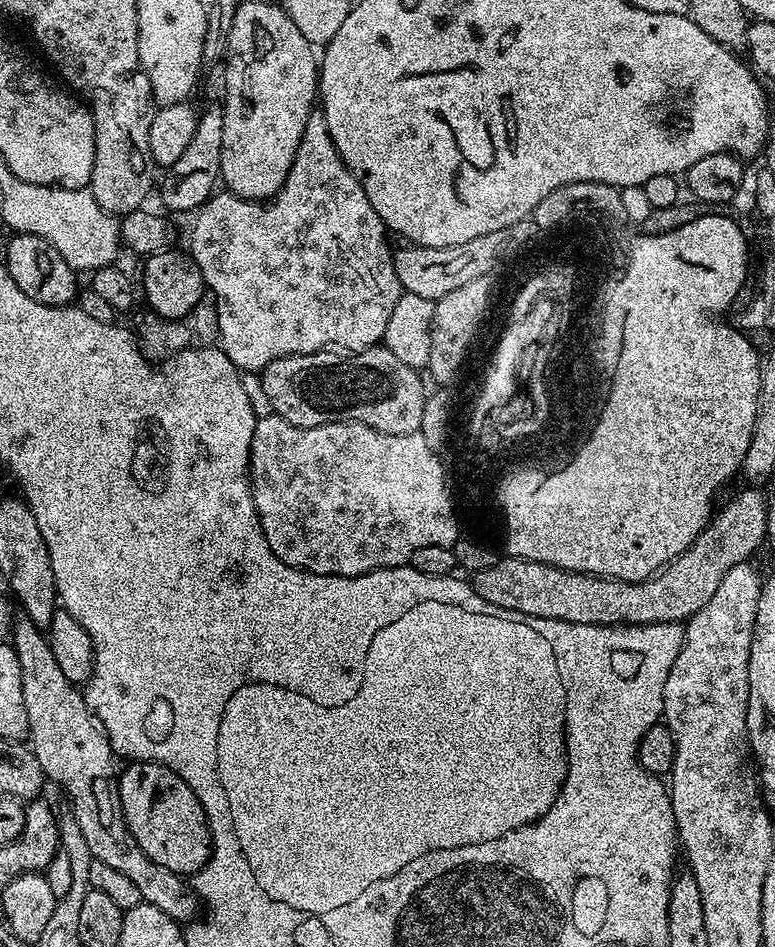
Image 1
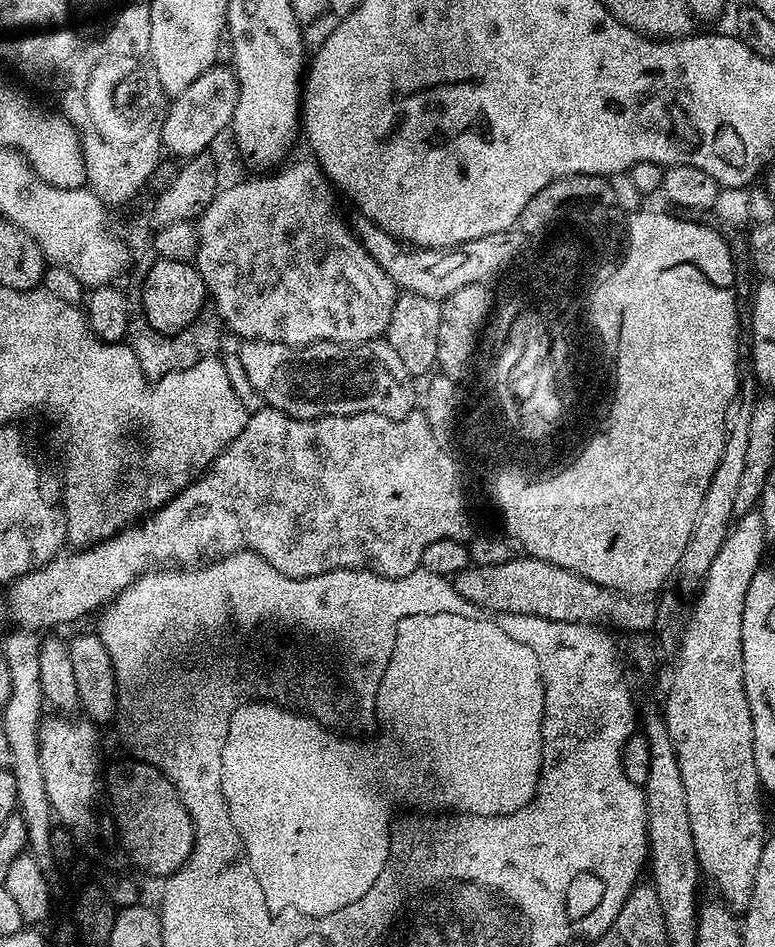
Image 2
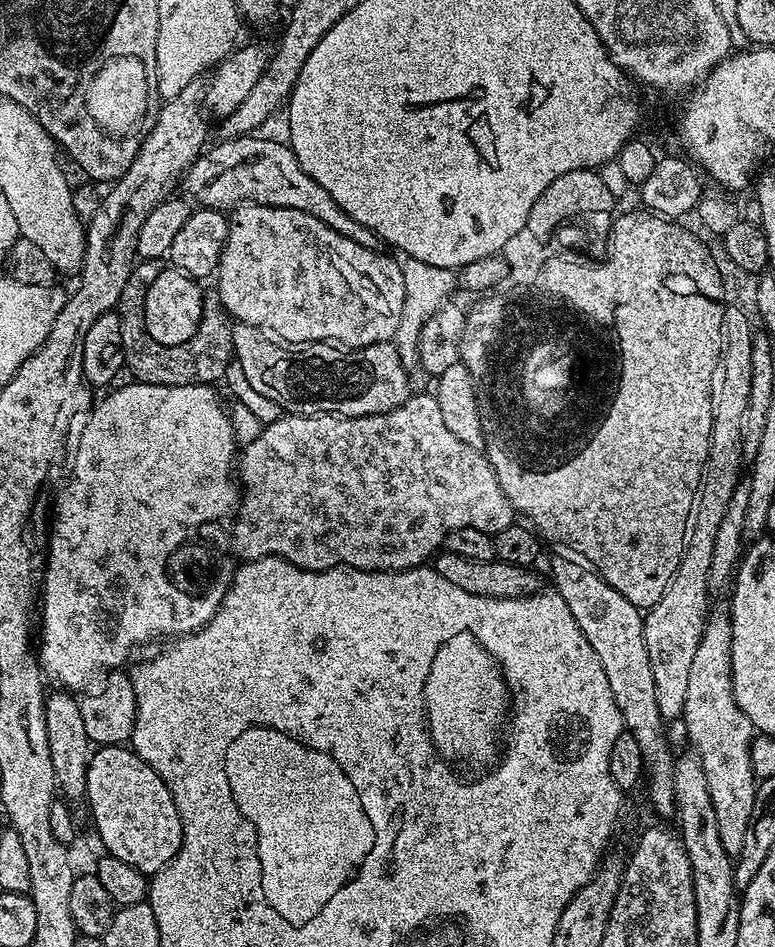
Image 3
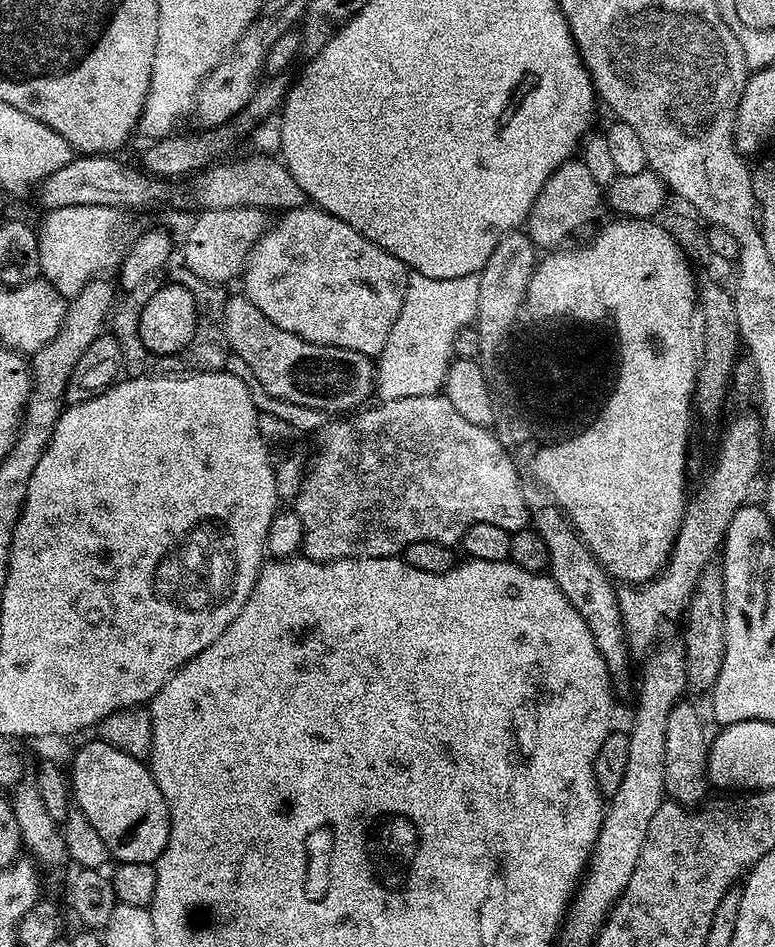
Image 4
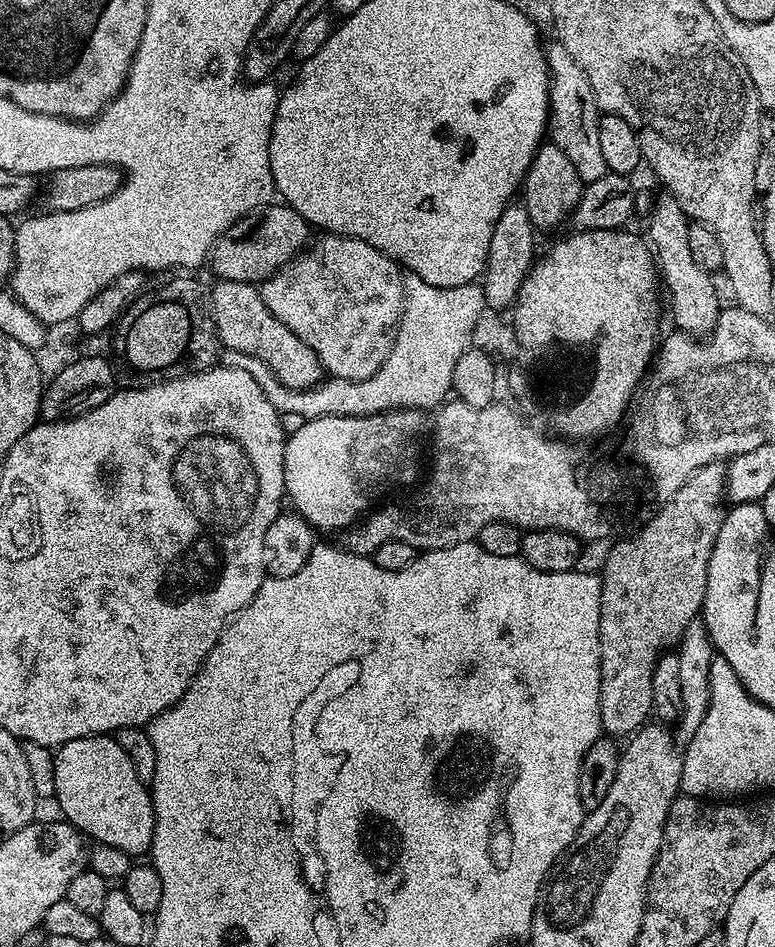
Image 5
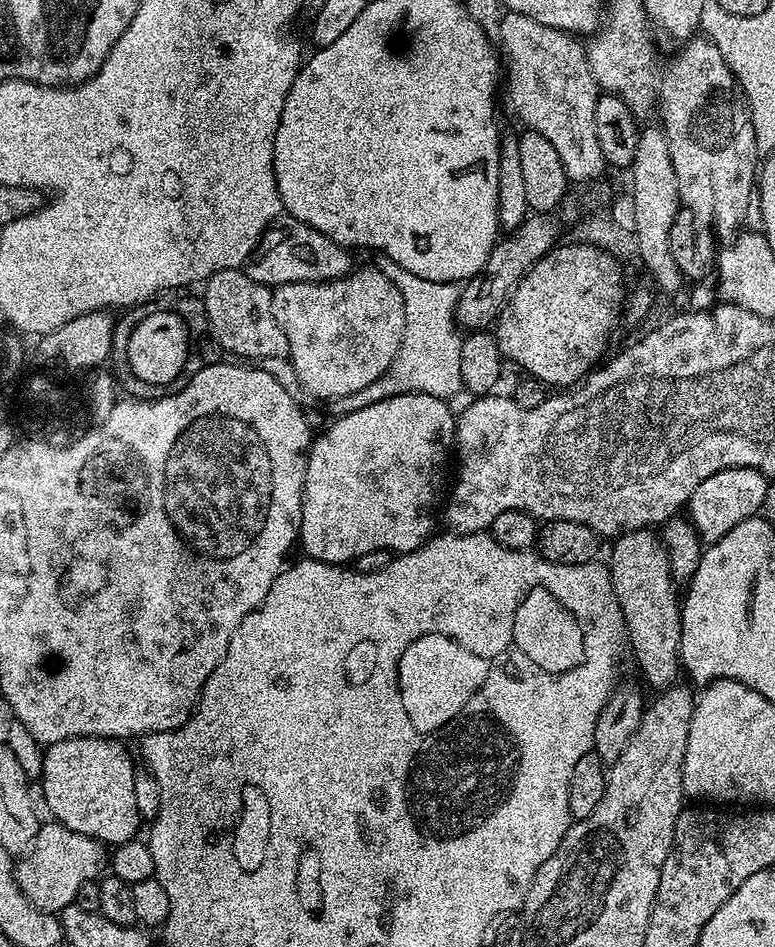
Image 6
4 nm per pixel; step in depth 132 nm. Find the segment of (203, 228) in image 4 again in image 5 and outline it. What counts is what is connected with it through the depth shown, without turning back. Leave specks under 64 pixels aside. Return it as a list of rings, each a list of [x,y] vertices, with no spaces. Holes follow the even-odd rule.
[[[276,202],[265,207],[262,215],[264,217],[257,222],[256,228],[246,229],[244,236],[225,234],[212,245],[210,265],[212,264],[219,279],[259,286],[309,247],[310,225],[302,218],[302,214],[298,214],[298,210],[294,210],[286,203]]]

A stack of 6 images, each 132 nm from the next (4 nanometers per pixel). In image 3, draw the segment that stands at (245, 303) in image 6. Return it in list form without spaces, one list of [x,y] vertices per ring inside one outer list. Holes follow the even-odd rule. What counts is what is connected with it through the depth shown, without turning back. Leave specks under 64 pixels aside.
[[[234,323],[233,357],[242,366],[246,379],[266,398],[274,398],[285,413],[293,416],[369,416],[382,414],[402,406],[413,395],[414,388],[408,385],[409,369],[402,366],[395,343],[371,344],[365,348],[345,348],[331,342],[309,344],[299,350],[278,346],[277,341],[263,328],[249,324]]]

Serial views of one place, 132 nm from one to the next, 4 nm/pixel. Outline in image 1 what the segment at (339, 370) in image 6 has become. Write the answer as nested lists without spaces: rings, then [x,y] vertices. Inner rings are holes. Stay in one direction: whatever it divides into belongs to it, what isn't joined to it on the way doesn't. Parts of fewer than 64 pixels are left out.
[[[313,110],[308,115],[306,130],[300,139],[298,150],[294,154],[294,162],[288,171],[286,182],[280,191],[267,202],[243,200],[227,190],[217,191],[195,213],[196,225],[192,228],[192,261],[202,274],[207,291],[214,294],[219,330],[218,344],[225,354],[234,362],[234,366],[244,372],[260,372],[270,362],[287,356],[305,356],[311,352],[340,349],[345,353],[364,352],[367,348],[377,347],[386,334],[386,324],[393,313],[394,304],[398,302],[402,289],[398,282],[398,274],[394,274],[392,261],[393,245],[388,245],[390,233],[385,228],[382,218],[370,206],[370,198],[366,198],[366,190],[354,178],[354,174],[344,165],[334,142],[330,138],[330,130],[326,126],[323,111]]]

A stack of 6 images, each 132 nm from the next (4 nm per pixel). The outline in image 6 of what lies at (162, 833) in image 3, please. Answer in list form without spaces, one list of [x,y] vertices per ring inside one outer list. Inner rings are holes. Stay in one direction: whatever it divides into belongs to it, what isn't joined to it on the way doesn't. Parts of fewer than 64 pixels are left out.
[[[75,736],[62,742],[54,742],[44,748],[44,804],[52,811],[51,819],[65,824],[78,834],[86,834],[105,846],[117,846],[137,839],[142,819],[134,798],[134,776],[137,765],[132,764],[127,743],[107,736]]]

